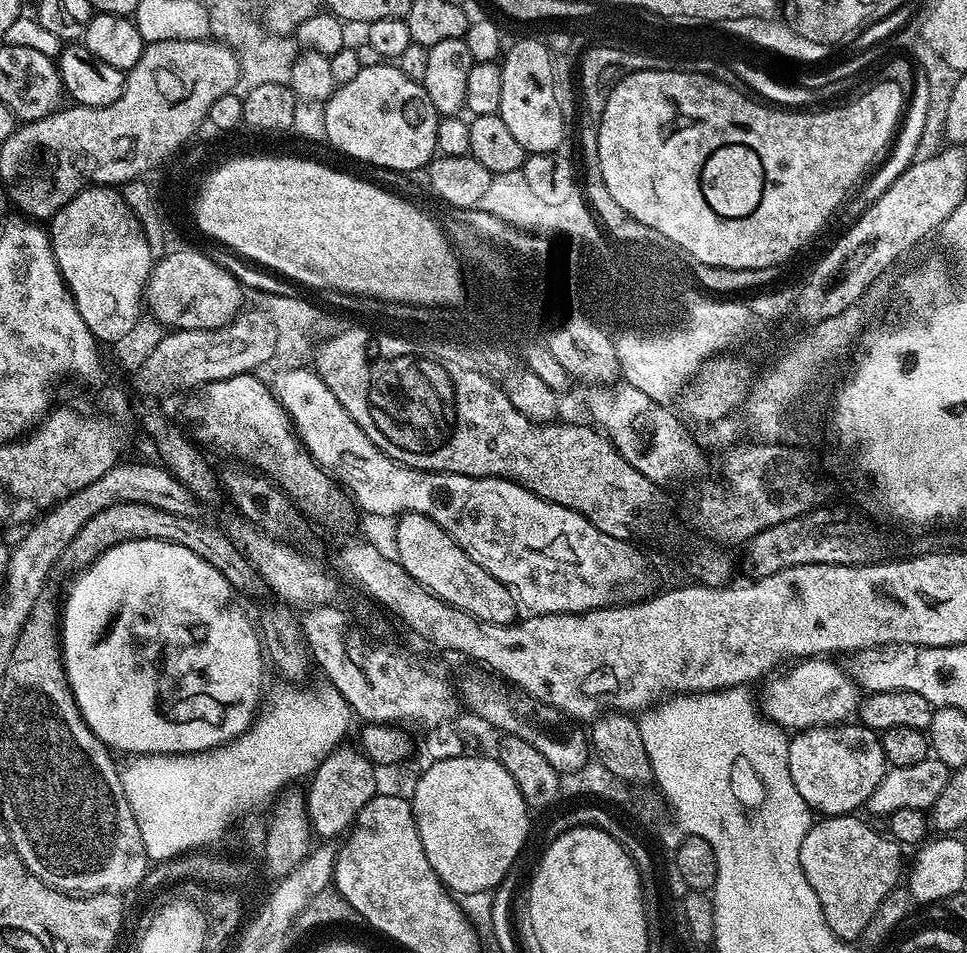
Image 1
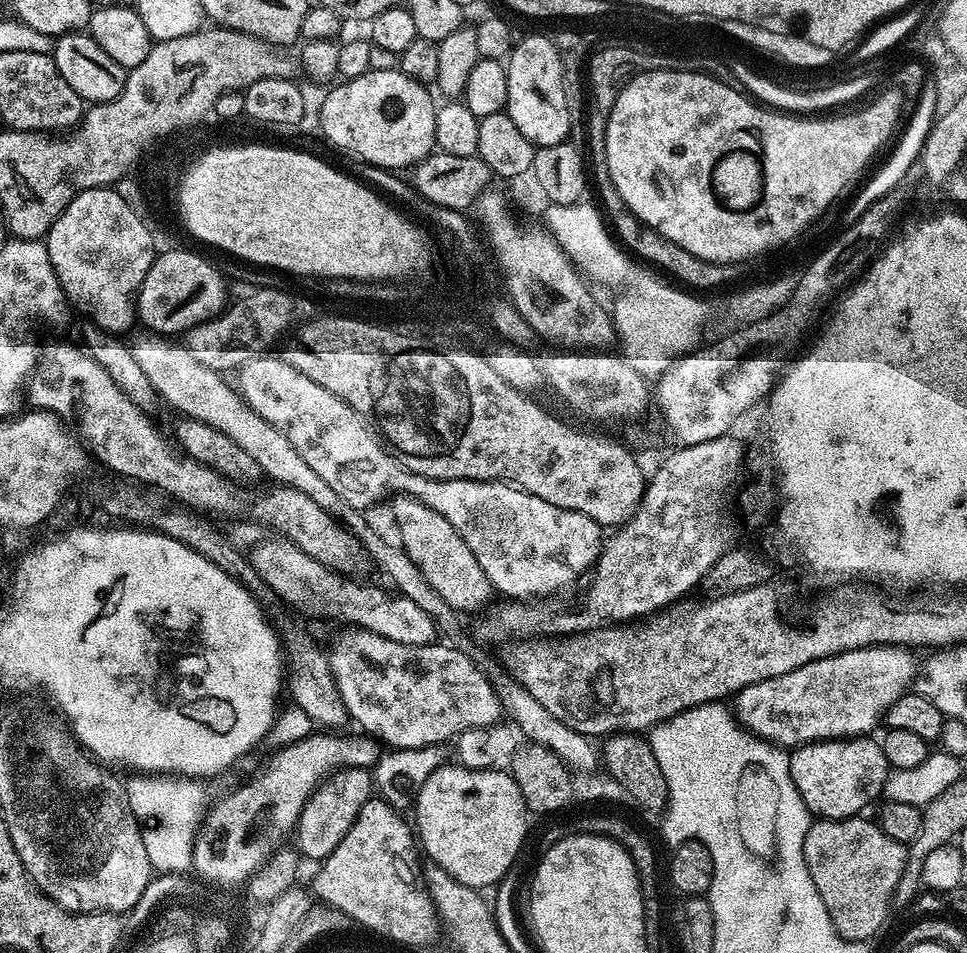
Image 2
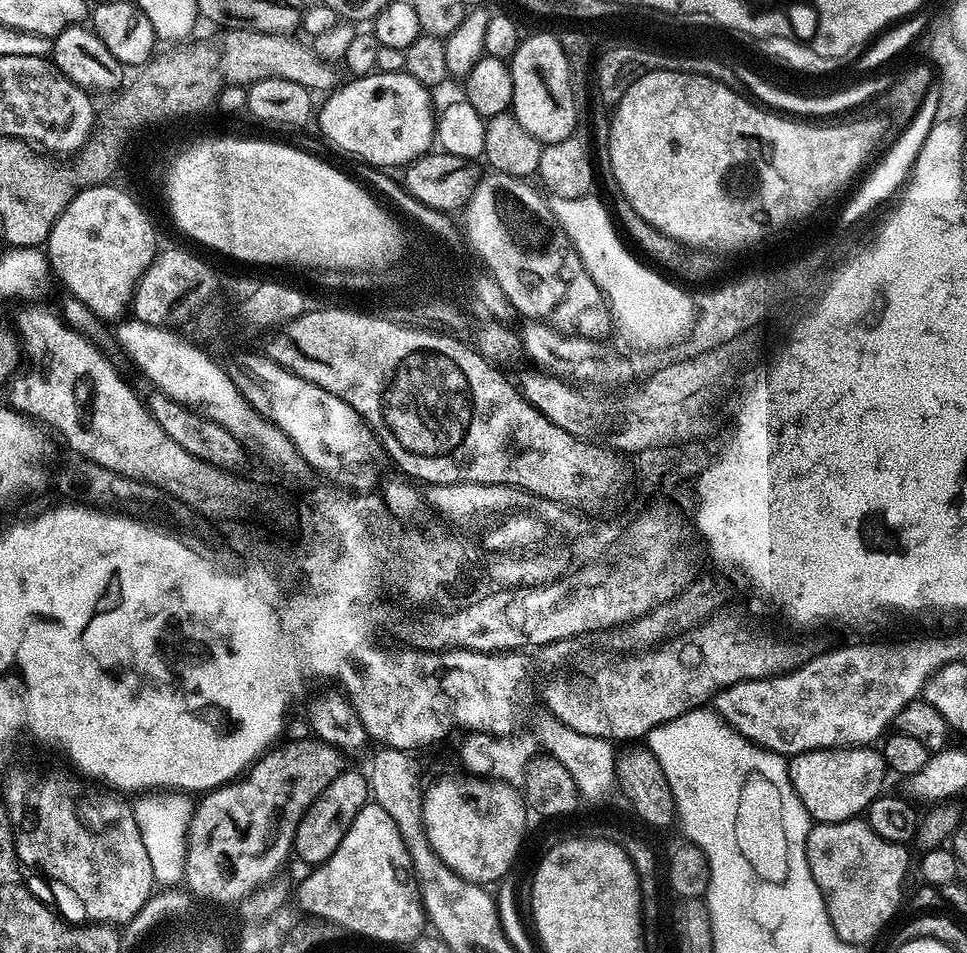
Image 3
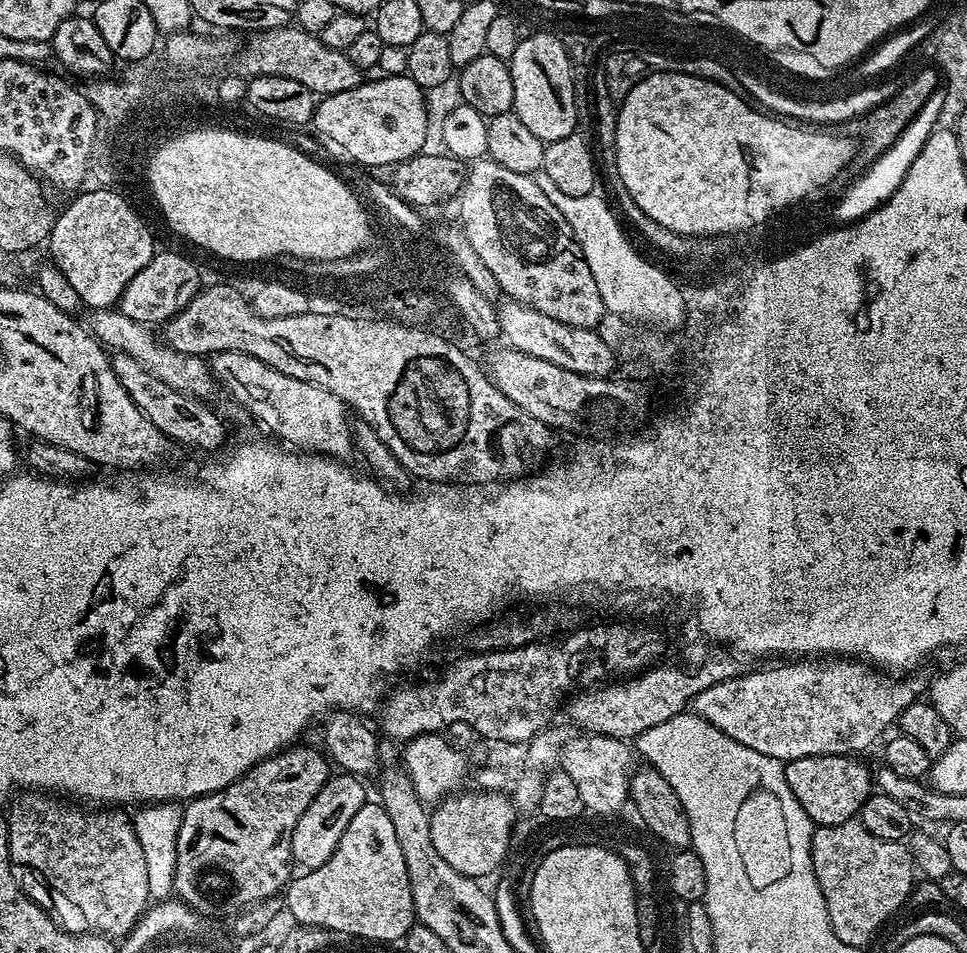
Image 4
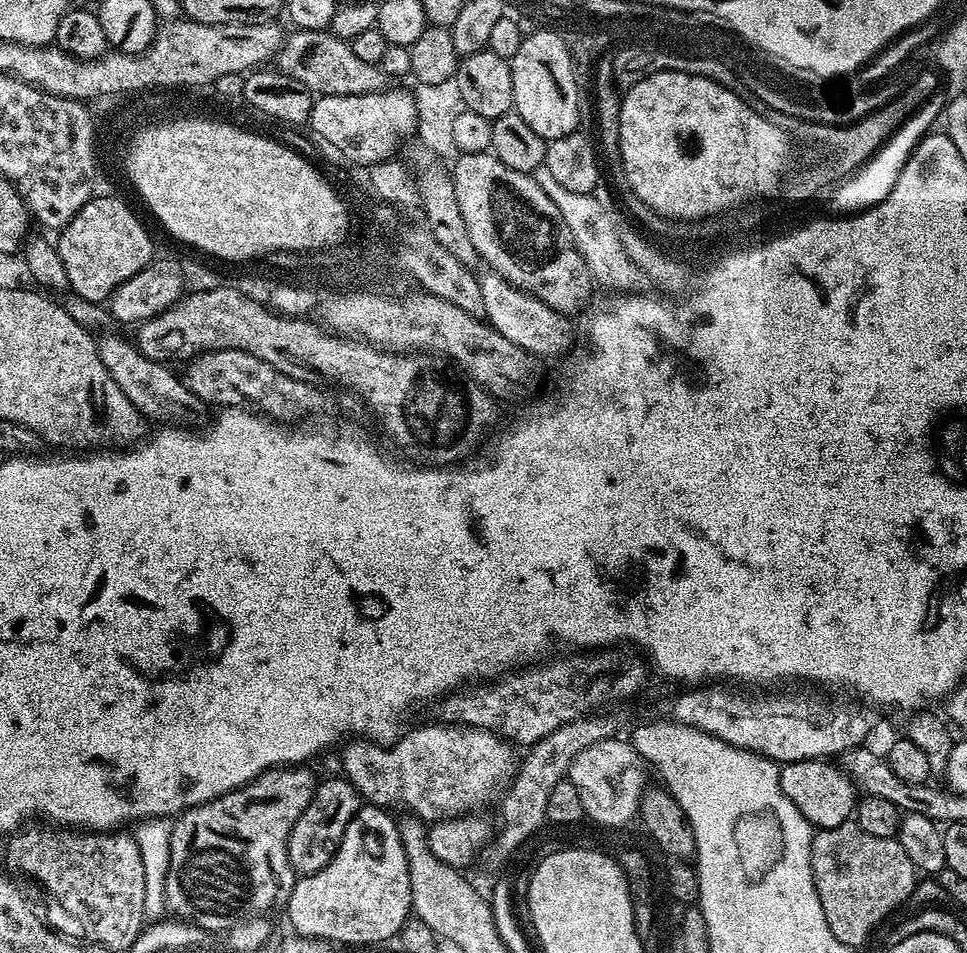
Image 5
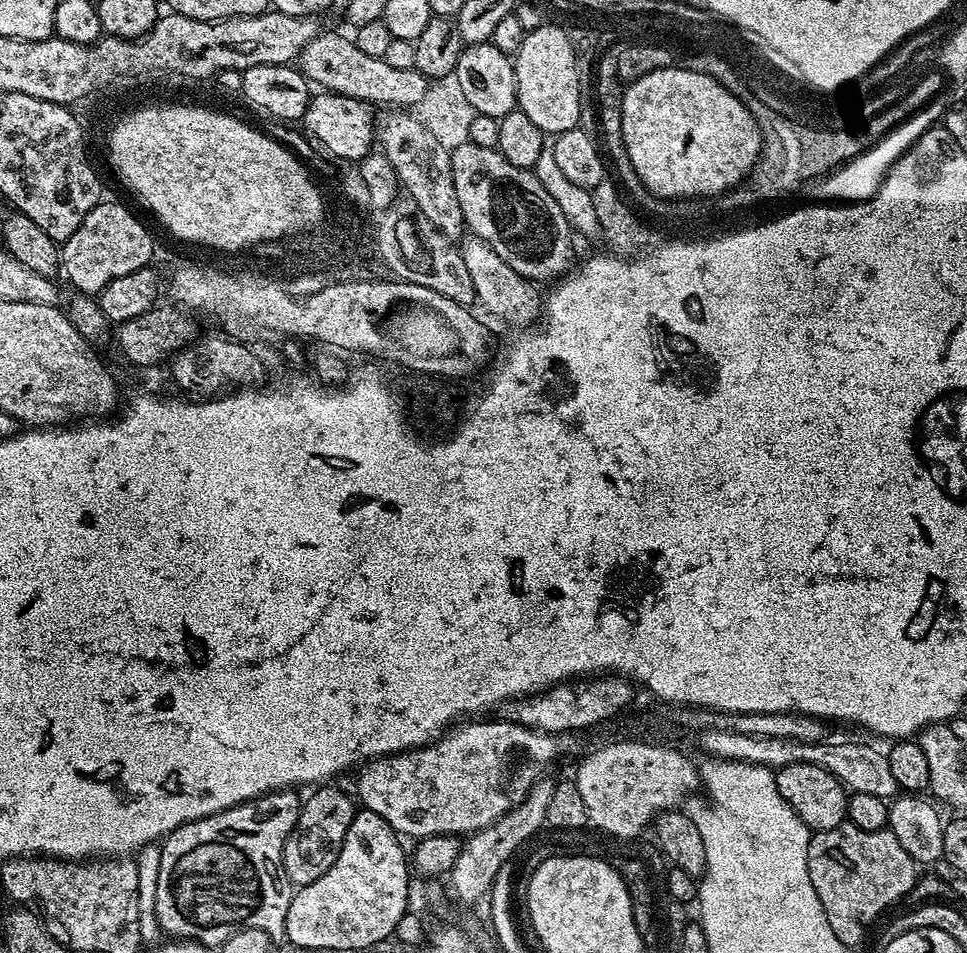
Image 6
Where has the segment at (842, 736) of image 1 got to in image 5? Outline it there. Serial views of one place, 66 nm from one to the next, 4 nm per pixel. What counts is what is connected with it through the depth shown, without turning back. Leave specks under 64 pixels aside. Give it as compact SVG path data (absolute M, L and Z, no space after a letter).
M827 759L790 761L780 770L782 794L798 806L798 810L812 824L813 829L833 828L853 819L858 803L858 789L852 779L835 763Z

